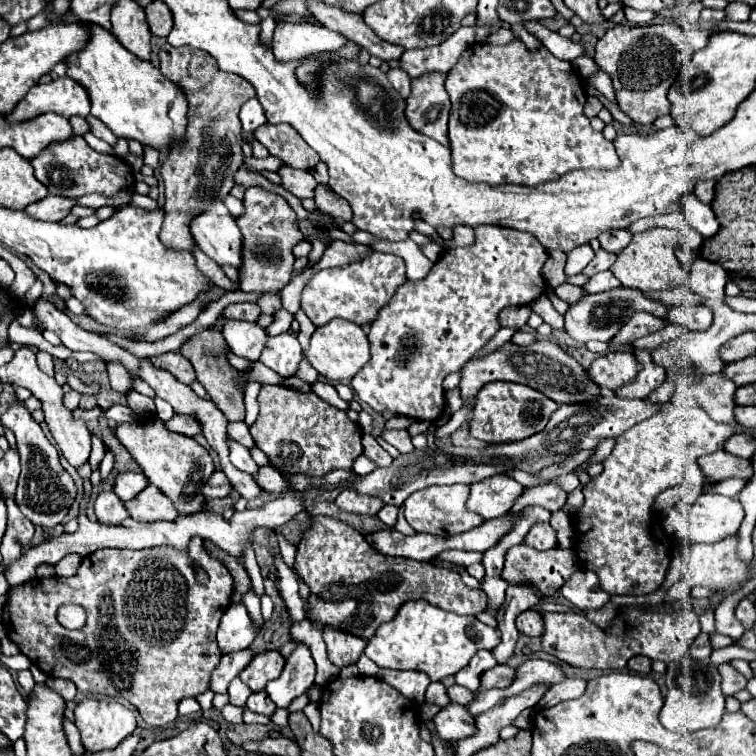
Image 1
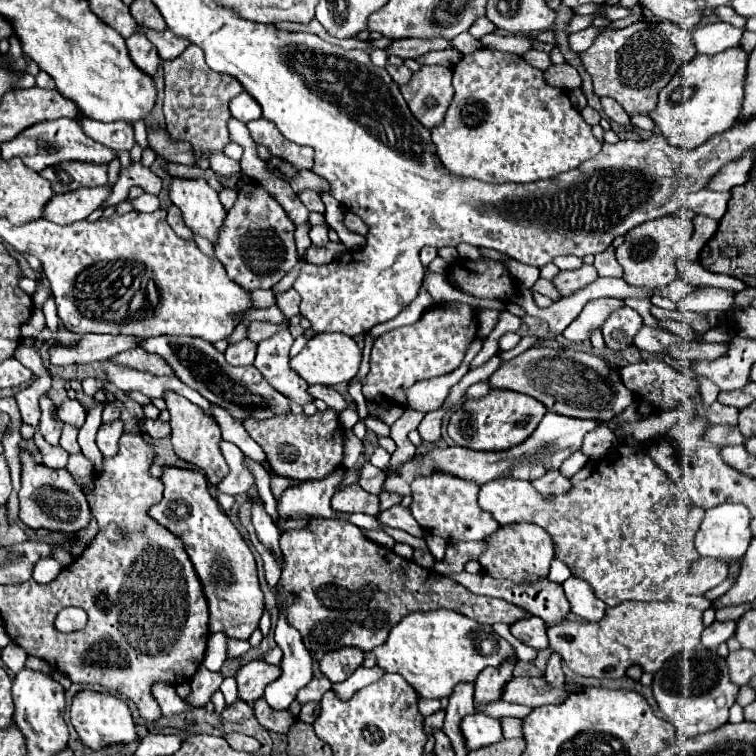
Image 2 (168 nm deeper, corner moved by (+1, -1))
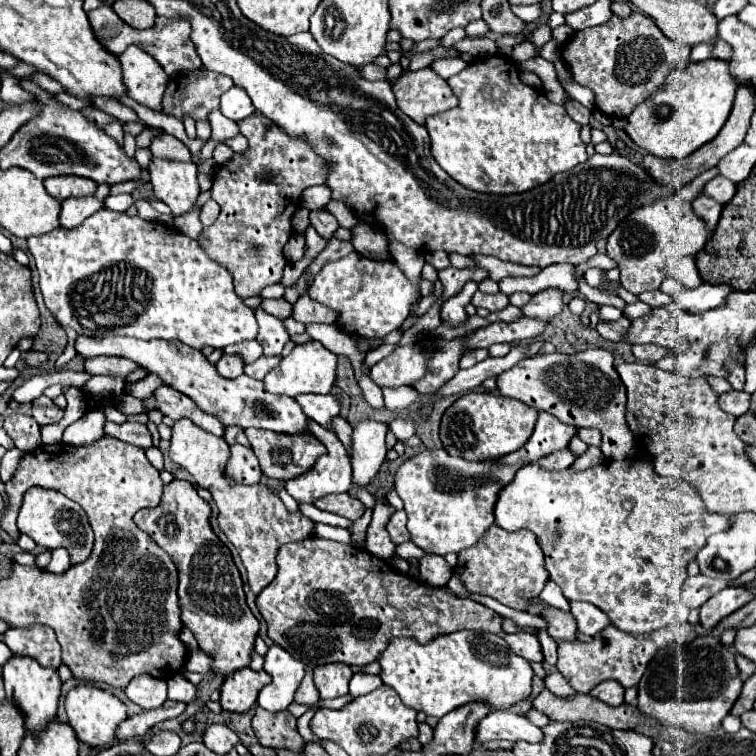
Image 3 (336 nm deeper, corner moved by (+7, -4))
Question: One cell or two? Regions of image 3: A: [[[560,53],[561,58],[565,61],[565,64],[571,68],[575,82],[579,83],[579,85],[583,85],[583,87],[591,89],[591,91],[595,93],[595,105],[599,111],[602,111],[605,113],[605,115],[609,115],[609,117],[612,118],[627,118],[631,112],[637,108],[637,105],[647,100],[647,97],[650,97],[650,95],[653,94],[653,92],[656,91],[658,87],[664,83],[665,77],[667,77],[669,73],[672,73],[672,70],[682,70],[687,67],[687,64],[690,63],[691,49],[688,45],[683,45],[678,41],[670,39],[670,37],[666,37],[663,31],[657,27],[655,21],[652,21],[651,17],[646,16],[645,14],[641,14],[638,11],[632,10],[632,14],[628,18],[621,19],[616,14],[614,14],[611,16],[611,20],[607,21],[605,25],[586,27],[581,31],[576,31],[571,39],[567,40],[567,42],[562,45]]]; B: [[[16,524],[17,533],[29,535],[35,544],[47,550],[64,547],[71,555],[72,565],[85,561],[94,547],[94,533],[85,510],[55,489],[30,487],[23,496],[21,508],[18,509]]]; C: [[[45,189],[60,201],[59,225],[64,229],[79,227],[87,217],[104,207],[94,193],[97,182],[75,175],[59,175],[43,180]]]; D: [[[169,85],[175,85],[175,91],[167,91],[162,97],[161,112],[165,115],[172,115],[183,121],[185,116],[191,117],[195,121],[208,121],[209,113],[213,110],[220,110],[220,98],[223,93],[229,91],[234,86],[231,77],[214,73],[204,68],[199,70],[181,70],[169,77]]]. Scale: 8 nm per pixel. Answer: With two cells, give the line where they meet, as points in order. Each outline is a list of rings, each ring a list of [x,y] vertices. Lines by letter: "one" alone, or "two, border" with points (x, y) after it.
A: one
B: one
C: two, border (93, 196), (71, 195), (60, 201)
D: one

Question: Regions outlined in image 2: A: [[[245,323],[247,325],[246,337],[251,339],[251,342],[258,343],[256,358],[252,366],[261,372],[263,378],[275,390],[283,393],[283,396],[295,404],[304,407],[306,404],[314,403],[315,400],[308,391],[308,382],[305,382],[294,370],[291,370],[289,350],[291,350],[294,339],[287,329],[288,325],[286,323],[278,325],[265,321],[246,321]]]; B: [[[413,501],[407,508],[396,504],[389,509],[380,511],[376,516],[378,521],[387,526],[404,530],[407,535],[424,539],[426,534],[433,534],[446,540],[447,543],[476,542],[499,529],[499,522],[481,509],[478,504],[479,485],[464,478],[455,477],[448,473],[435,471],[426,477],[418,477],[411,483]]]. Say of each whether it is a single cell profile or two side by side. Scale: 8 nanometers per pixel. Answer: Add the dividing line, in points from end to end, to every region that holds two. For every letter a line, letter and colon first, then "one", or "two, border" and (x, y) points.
A: two, border (286, 329), (282, 328), (269, 337), (257, 342)
B: two, border (409, 507), (410, 514), (426, 533)

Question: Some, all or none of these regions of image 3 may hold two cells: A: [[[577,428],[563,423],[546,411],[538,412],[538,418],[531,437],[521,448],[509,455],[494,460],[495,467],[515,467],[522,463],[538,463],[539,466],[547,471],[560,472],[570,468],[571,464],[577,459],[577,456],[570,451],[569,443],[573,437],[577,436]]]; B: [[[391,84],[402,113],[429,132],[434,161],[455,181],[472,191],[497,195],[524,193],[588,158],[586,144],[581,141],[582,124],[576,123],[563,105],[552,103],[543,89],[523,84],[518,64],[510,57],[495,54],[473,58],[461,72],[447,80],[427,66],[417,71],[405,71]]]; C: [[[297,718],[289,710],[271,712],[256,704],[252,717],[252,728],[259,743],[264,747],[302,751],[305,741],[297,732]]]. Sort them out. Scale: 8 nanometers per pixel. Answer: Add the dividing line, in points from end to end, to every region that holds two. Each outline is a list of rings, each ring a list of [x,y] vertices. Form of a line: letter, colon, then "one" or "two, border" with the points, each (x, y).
A: two, border (567, 449), (563, 448), (560, 451), (551, 452), (537, 462)
B: two, border (447, 80), (457, 103), (443, 112), (431, 114), (424, 125)
C: one

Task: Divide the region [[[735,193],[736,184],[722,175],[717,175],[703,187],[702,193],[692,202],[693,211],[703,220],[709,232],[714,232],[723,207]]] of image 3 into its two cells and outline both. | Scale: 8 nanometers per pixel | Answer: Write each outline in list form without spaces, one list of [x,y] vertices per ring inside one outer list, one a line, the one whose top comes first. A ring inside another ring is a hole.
[[[722,175],[711,179],[702,189],[702,194],[717,201],[717,204],[726,205],[736,193],[736,184]]]
[[[702,193],[692,202],[693,211],[697,214],[697,217],[703,220],[706,228],[711,233],[718,225],[723,207],[724,205],[717,204],[717,201],[710,200],[710,197],[706,197]]]

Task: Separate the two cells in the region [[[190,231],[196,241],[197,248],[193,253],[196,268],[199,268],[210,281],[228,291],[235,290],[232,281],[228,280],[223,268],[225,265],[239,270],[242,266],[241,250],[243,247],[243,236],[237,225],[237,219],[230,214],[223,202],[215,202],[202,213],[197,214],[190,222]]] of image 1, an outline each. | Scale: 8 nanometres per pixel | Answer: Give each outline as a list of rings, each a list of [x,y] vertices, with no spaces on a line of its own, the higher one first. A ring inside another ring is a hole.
[[[215,202],[202,213],[197,214],[190,222],[190,231],[196,241],[197,248],[201,249],[213,262],[220,267],[234,267],[239,270],[242,266],[241,250],[243,247],[243,236],[237,225],[237,219],[230,214],[223,202]]]
[[[196,248],[193,256],[196,268],[199,268],[200,272],[210,279],[213,284],[222,286],[228,291],[235,290],[232,281],[228,280],[228,277],[226,277],[223,267],[213,262],[201,249]]]

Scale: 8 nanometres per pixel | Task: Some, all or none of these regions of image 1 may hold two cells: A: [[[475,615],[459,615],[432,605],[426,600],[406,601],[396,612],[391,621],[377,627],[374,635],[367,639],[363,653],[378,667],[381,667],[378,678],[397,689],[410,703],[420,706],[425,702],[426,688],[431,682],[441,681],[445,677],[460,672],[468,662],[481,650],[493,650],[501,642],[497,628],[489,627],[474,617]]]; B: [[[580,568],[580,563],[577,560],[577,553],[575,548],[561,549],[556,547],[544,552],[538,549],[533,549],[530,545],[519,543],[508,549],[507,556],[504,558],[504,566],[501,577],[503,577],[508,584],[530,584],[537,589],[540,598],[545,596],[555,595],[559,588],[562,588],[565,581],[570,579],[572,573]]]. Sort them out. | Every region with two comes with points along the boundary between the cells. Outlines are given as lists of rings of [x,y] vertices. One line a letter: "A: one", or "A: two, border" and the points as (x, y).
A: two, border (381, 668), (393, 670), (415, 669), (425, 672), (431, 681)
B: one

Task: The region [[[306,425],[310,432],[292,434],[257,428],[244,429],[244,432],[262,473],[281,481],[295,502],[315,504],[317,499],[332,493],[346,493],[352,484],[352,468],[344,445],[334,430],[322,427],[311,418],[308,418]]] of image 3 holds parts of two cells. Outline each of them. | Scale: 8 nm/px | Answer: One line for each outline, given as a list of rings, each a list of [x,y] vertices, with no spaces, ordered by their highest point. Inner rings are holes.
[[[308,418],[306,421],[310,433],[313,433],[317,439],[325,444],[327,449],[326,455],[321,455],[317,462],[308,473],[303,473],[300,477],[295,477],[287,482],[282,483],[283,488],[287,490],[287,494],[295,499],[297,503],[313,503],[321,497],[326,497],[332,493],[346,493],[352,484],[352,468],[343,443],[337,438],[334,430],[330,430],[319,425],[314,419]]]
[[[257,428],[244,429],[244,432],[249,439],[253,453],[257,456],[262,473],[271,479],[281,481],[281,483],[300,477],[303,473],[308,473],[317,459],[321,455],[327,454],[325,444],[310,432],[292,434]]]

